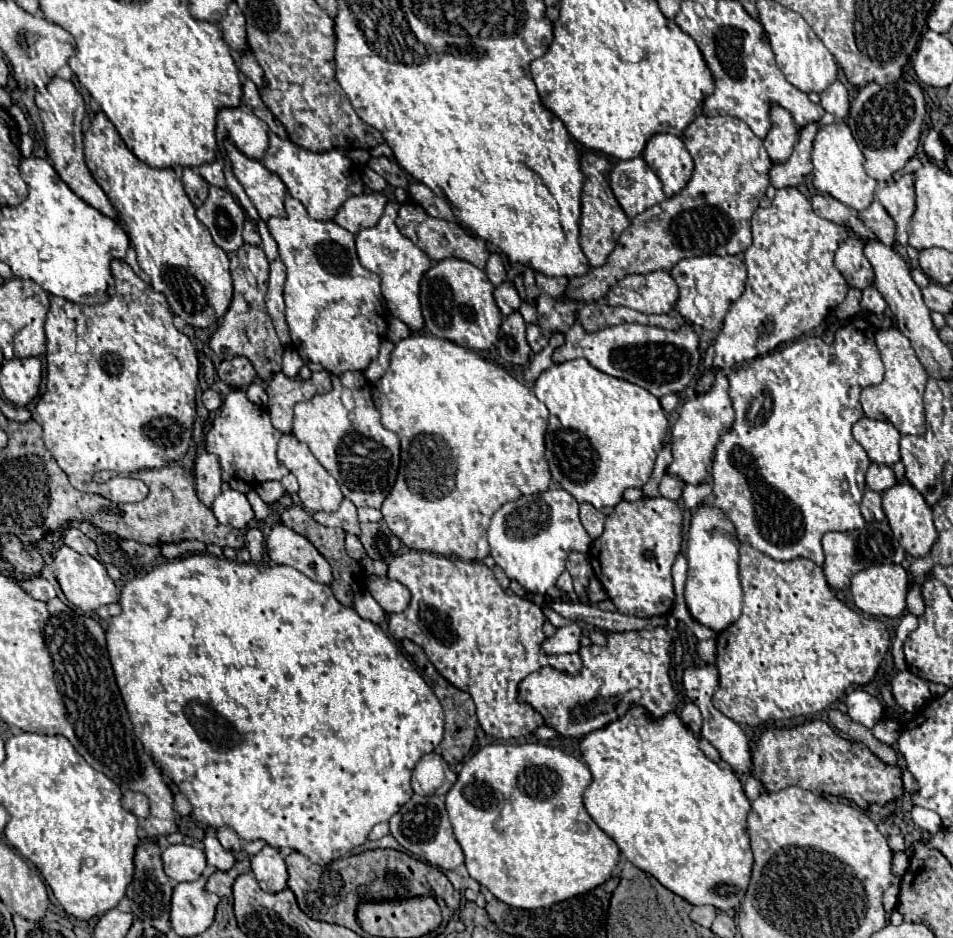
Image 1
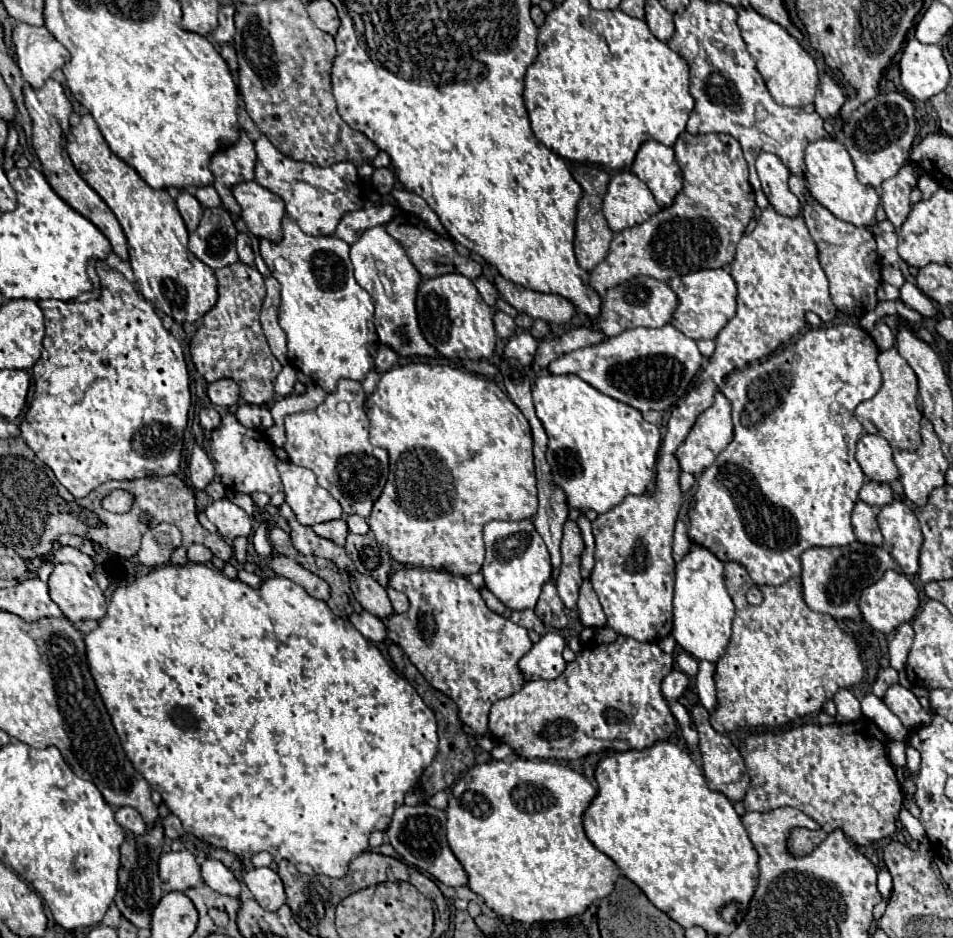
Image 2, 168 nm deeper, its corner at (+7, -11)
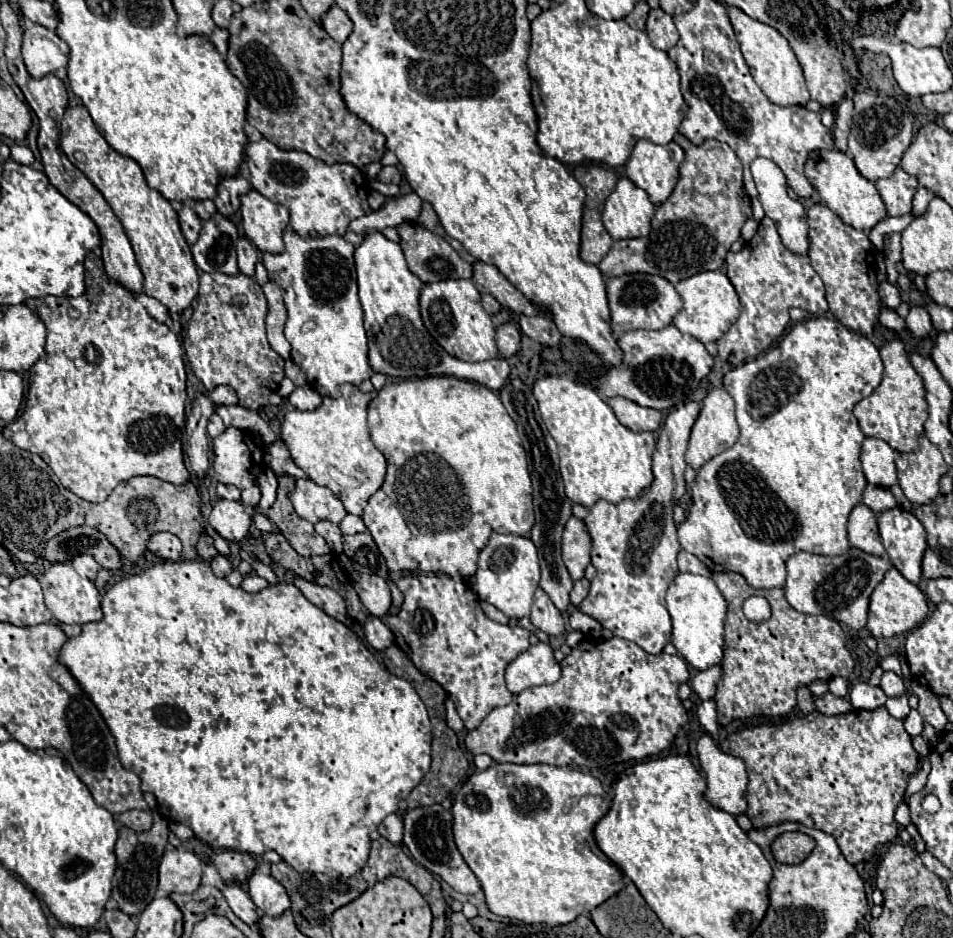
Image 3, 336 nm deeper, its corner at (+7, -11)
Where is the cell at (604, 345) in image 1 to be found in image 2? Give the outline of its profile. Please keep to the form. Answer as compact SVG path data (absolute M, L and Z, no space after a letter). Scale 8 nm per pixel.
M665 325L661 329L627 329L617 337L605 339L603 343L565 353L549 365L549 371L555 375L573 373L601 393L645 413L649 409L665 411L675 405L687 391L701 363L703 355L699 353L697 343L673 325Z

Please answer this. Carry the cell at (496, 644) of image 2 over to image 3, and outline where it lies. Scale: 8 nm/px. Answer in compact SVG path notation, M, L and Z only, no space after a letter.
M409 573L397 579L395 585L405 595L401 611L387 617L387 625L395 635L395 643L425 677L437 681L449 693L465 727L477 729L493 707L507 705L515 699L515 693L511 693L505 685L505 669L517 655L529 649L531 633L519 625L501 625L489 619L479 607L479 597L463 583L463 579L453 579L449 575Z

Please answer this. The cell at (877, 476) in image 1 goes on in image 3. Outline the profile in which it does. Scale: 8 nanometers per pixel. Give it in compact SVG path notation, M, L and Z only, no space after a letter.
M867 485L865 491L863 491L863 503L875 511L875 513L881 513L881 511L887 511L887 509L893 509L897 503L895 503L895 497L889 489L885 487L877 487L877 485Z

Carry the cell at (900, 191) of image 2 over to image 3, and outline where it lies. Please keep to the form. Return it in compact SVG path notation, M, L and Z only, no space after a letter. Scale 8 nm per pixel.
M897 167L897 171L893 171L891 177L875 181L875 187L887 207L889 217L911 213L911 201L917 191L917 185L917 179L905 173L901 167Z

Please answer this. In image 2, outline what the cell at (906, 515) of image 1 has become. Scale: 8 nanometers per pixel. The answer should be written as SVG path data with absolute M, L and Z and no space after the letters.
M893 501L881 507L877 521L891 557L899 563L905 575L915 575L919 571L923 535L913 509L909 509L903 501Z

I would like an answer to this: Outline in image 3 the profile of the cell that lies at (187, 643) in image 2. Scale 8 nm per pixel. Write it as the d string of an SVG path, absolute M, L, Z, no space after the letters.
M195 559L195 561L165 561L159 565L153 565L151 569L133 575L129 579L123 579L119 583L115 583L113 587L109 587L109 591L103 595L101 599L101 607L103 607L103 619L97 623L87 623L83 625L83 631L79 637L73 637L65 643L65 647L61 649L61 663L65 663L69 667L69 671L73 671L73 677L81 683L81 687L89 693L89 697L93 699L93 703L97 705L97 709L101 711L103 719L107 721L115 741L117 741L117 751L119 751L119 759L123 763L125 769L133 771L135 775L141 777L141 789L143 791L151 791L157 797L159 809L165 811L169 821L177 821L183 823L187 827L193 829L195 837L213 845L213 847L221 847L221 849L233 849L233 851L241 851L241 853L249 853L249 855L263 855L267 851L277 851L293 869L297 871L309 871L309 873L325 873L331 877L351 877L355 875L367 861L369 855L369 847L371 847L371 839L369 833L375 831L379 827L379 823L389 815L389 813L397 813L399 811L399 803L403 799L407 799L407 795L413 791L413 787L417 787L417 783L423 779L423 775L429 771L431 765L431 721L427 715L427 707L425 703L419 699L417 691L413 689L411 683L407 683L401 677L395 677L393 673L389 673L385 669L385 665L381 665L375 655L367 649L367 645L343 623L339 623L337 619L329 617L325 611L321 611L319 607L315 607L311 601L305 599L305 595L293 585L293 583L277 583L277 585L269 585L267 589L259 591L259 593L247 593L241 587L231 587L225 579L217 577L207 561Z

